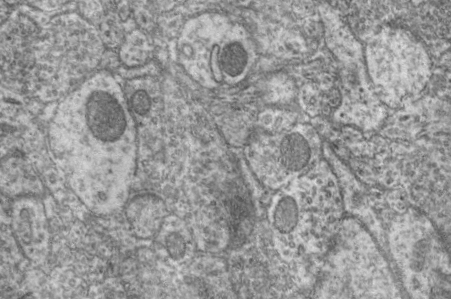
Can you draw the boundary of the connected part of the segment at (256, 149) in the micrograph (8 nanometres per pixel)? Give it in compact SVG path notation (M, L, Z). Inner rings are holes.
M302 115L302 119L292 128L280 133L255 130L247 144L242 148L250 169L263 187L277 191L309 171L322 158L323 138L308 123L310 118Z

